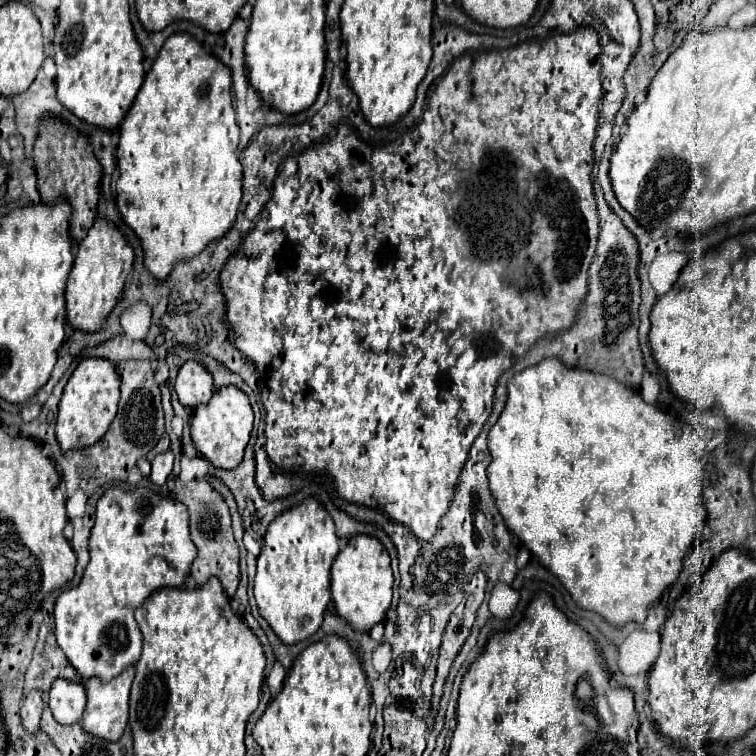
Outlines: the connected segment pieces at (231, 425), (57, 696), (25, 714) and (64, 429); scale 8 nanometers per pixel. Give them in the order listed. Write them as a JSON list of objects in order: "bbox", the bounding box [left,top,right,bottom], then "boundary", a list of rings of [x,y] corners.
[{"bbox":[192,386,254,470],"boundary":[[[234,386],[220,388],[208,404],[202,404],[198,410],[192,412],[192,440],[196,444],[196,450],[204,454],[212,466],[234,470],[242,462],[244,448],[250,440],[252,422],[254,414],[248,396]]]},{"bbox":[48,680,86,724],"boundary":[[[56,680],[50,688],[48,704],[60,724],[76,724],[86,706],[86,690],[80,682]]]},{"bbox":[20,690,44,734],"boundary":[[[30,690],[30,692],[24,696],[24,700],[22,700],[22,708],[20,708],[20,720],[22,720],[22,726],[26,728],[26,732],[34,734],[34,732],[40,730],[42,708],[44,708],[42,692],[38,692],[38,690]]]},{"bbox":[56,358,120,452],"boundary":[[[84,358],[72,372],[58,404],[56,440],[62,452],[80,450],[96,444],[112,424],[120,400],[120,378],[116,366],[104,358]]]}]

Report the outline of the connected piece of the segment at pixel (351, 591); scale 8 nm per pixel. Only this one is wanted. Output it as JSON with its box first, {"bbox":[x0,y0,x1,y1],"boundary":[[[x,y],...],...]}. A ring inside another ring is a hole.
{"bbox":[332,534,392,632],"boundary":[[[364,534],[354,536],[348,540],[346,548],[338,554],[332,566],[332,600],[334,600],[338,616],[346,620],[356,632],[370,632],[374,624],[386,618],[386,612],[392,600],[392,568],[390,568],[390,556],[386,548],[376,538],[364,536]]]}

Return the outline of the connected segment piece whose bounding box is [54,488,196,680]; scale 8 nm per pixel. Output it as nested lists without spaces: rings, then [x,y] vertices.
[[[110,488],[98,500],[96,506],[96,524],[88,542],[90,562],[84,570],[84,576],[78,588],[66,590],[56,600],[56,640],[64,650],[66,658],[78,672],[82,680],[100,678],[110,680],[118,676],[124,668],[134,666],[142,650],[142,634],[134,620],[134,610],[156,590],[166,586],[182,586],[190,574],[190,564],[194,562],[196,548],[190,540],[186,506],[170,498],[160,498],[146,488],[126,492],[122,488]]]

